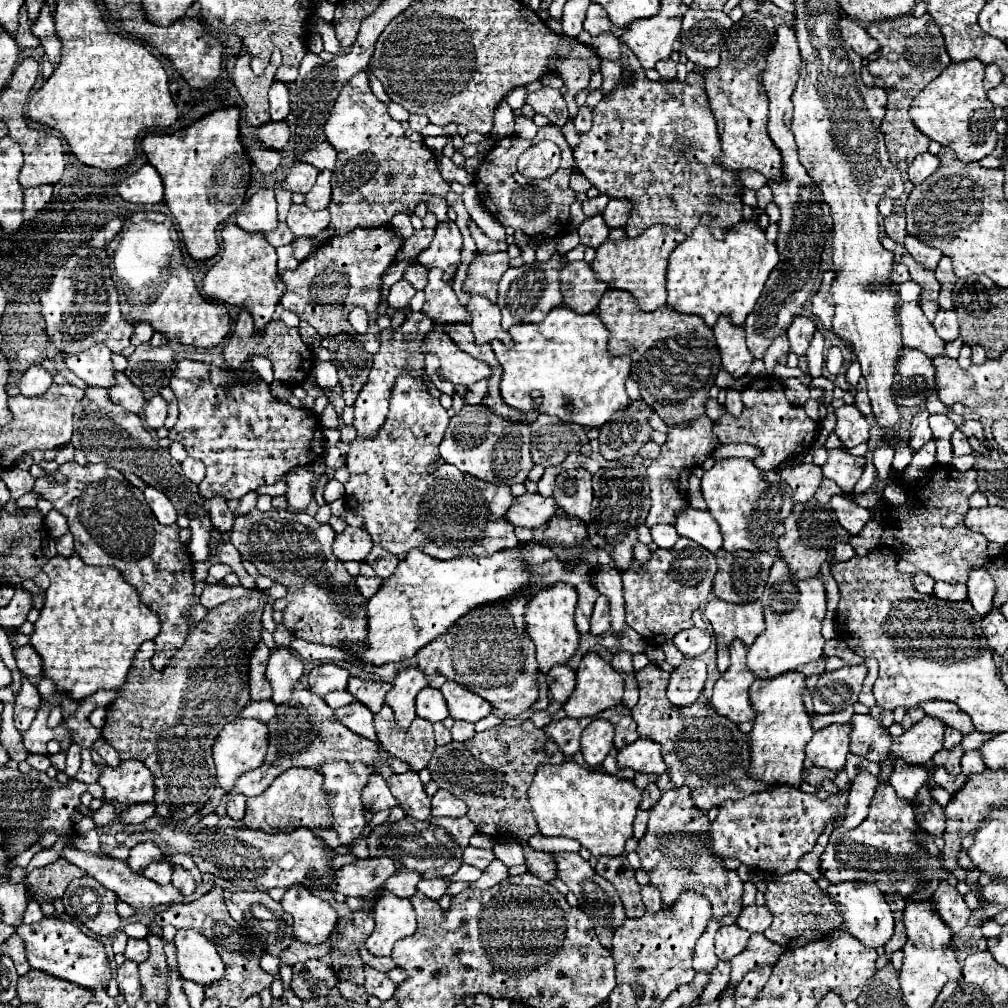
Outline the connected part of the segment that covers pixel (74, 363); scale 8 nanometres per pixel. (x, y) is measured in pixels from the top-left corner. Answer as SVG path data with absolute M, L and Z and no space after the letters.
M96 343L78 355L66 355L64 363L86 385L108 389L112 387L112 383L116 383L110 357L112 357L112 351L108 351L104 343Z

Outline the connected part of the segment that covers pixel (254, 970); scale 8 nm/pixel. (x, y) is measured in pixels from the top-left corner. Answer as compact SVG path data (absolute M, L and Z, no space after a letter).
M216 885L206 895L202 895L200 899L196 899L192 903L172 905L168 911L158 913L152 921L152 925L158 925L158 927L172 925L176 929L190 927L190 929L196 929L202 935L206 935L210 941L214 941L216 949L224 961L226 975L224 975L224 979L220 979L220 983L210 983L208 987L204 987L204 993L206 993L206 997L220 999L222 1005L240 1007L248 997L258 995L262 989L270 987L274 977L260 967L260 957L264 955L264 947L260 945L260 941L256 937L252 937L240 923L236 923L230 917L226 903L224 903L224 897L212 895L212 891L216 891Z

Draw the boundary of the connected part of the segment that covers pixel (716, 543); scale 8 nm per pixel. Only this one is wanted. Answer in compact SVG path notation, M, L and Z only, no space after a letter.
M688 507L688 511L680 513L680 519L676 519L676 531L680 537L696 541L710 553L718 553L722 549L720 527L708 511L698 511Z

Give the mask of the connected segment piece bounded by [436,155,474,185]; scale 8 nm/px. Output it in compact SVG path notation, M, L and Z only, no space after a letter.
M440 155L440 157L436 157L436 161L438 161L440 175L442 175L448 183L452 183L452 181L458 181L458 183L462 183L462 185L472 185L472 183L474 183L474 175L470 175L470 173L466 173L464 169L456 167L448 157Z

